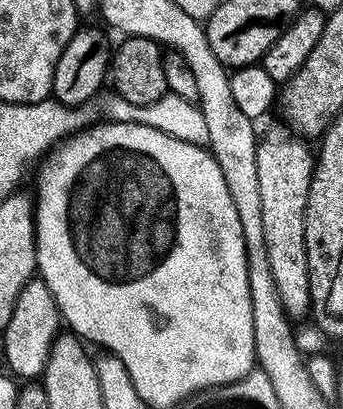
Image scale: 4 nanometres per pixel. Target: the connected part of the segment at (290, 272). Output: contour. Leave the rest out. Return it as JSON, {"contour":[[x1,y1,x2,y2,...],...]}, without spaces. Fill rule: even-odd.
{"contour":[[286,126,263,135,256,149,257,175,261,185,261,218,268,250,269,269,276,282,277,297,286,316,306,316,311,310,309,265,305,257,305,205,309,197,311,172,315,170,313,151,300,136]]}

